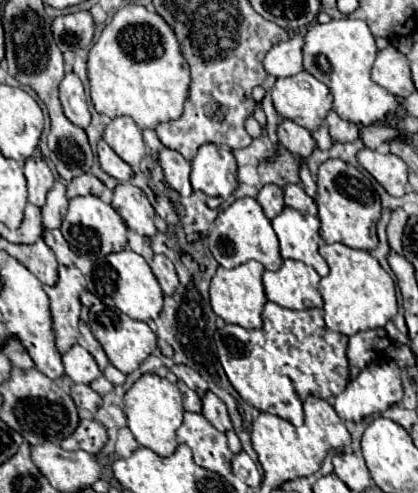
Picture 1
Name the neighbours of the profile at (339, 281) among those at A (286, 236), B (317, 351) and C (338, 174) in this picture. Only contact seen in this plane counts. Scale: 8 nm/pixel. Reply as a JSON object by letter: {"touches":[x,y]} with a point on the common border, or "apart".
{"A":{"touches":[324,259]},"B":{"touches":[329,327]},"C":{"touches":[346,245]}}

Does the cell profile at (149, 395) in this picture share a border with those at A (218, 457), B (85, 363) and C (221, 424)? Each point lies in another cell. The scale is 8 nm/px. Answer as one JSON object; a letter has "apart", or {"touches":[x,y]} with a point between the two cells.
{"A":{"touches":[178,427]},"B":"apart","C":"apart"}

